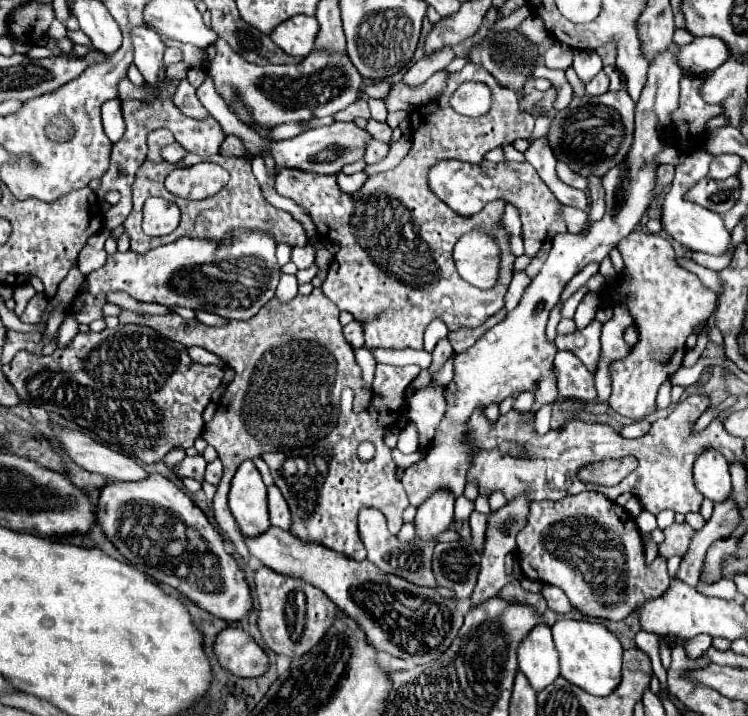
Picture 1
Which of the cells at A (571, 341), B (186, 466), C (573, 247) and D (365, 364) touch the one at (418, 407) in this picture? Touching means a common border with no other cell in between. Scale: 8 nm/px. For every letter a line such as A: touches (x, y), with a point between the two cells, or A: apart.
A: apart
B: apart
C: touches (440, 420)
D: apart

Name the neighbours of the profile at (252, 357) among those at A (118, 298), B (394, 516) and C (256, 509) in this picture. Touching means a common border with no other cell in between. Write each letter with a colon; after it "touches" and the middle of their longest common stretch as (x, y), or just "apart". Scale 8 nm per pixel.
A: touches (145, 312)
B: touches (307, 445)
C: touches (228, 496)

